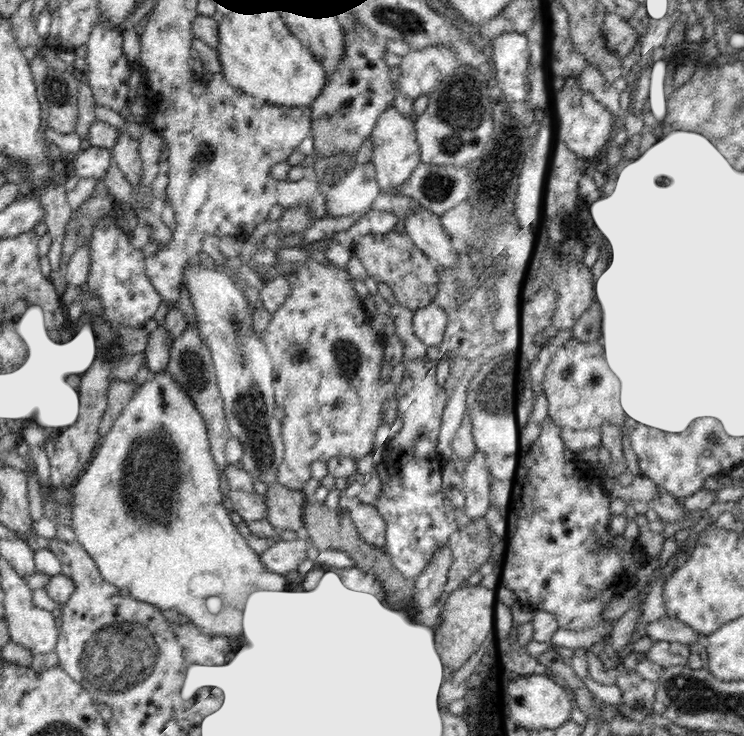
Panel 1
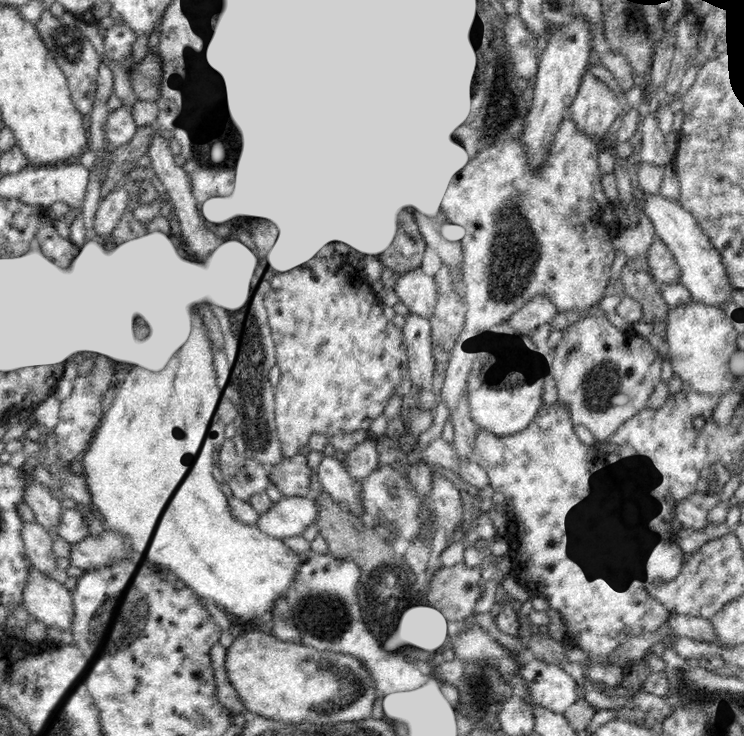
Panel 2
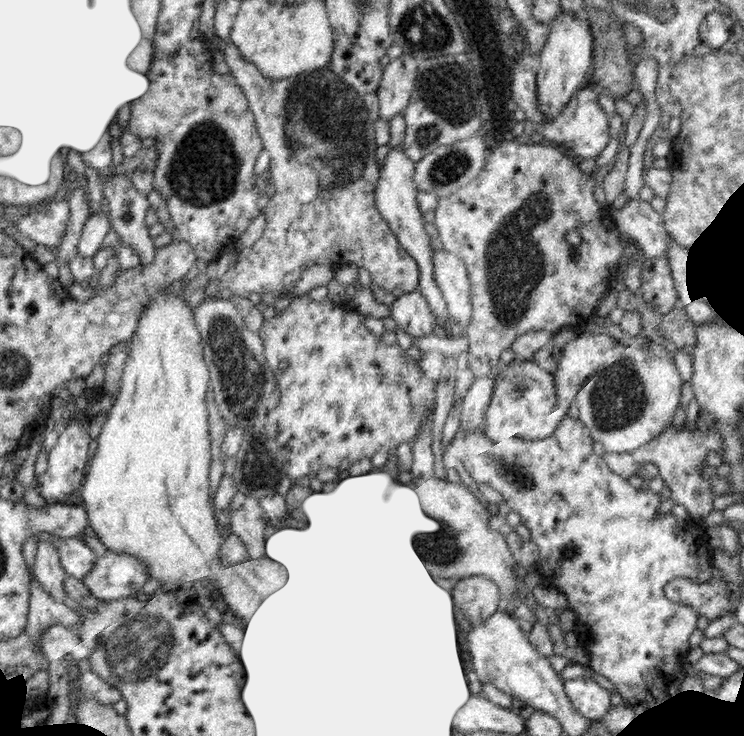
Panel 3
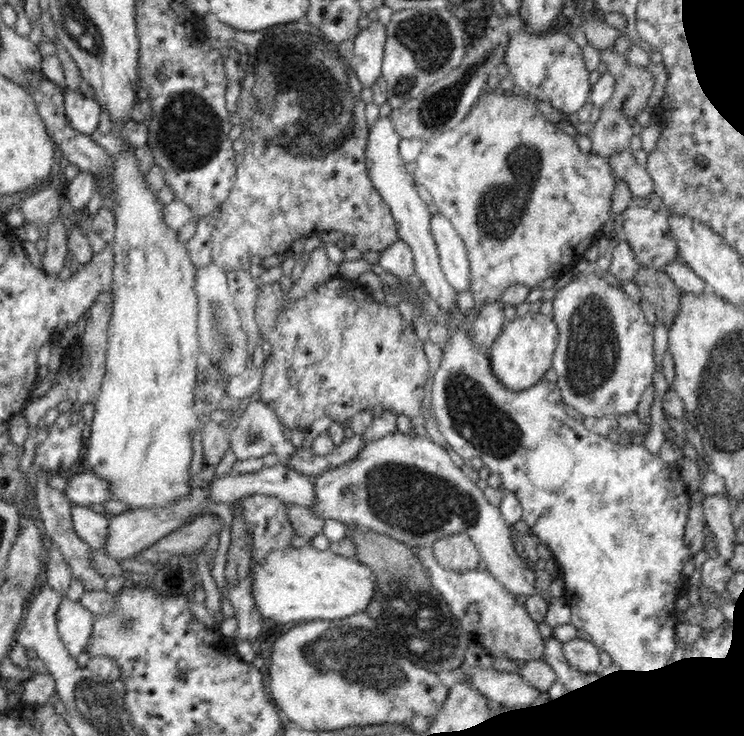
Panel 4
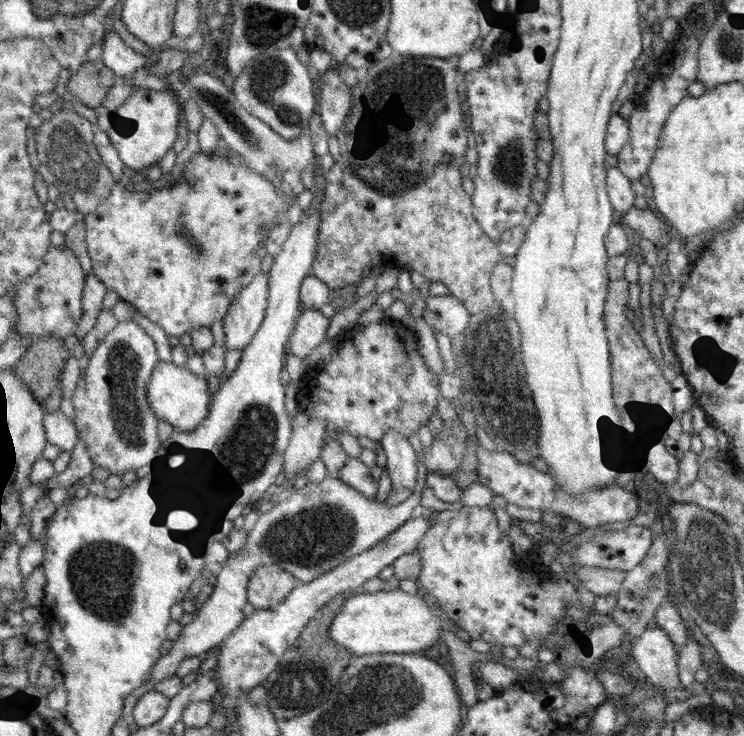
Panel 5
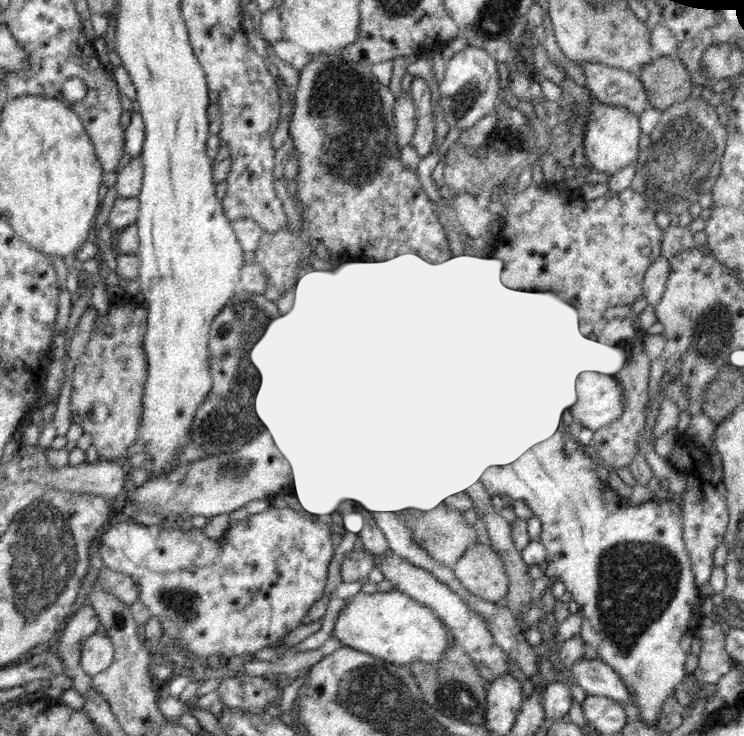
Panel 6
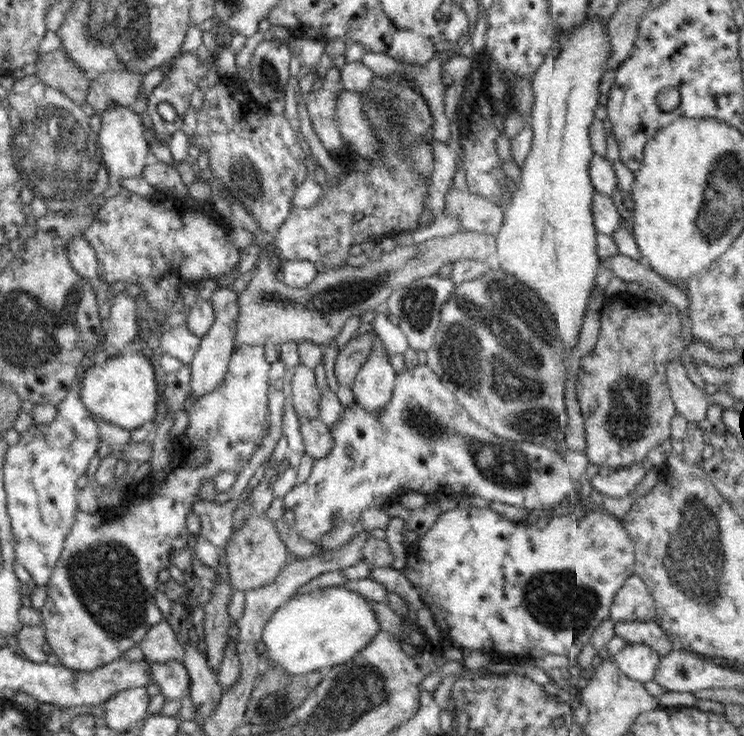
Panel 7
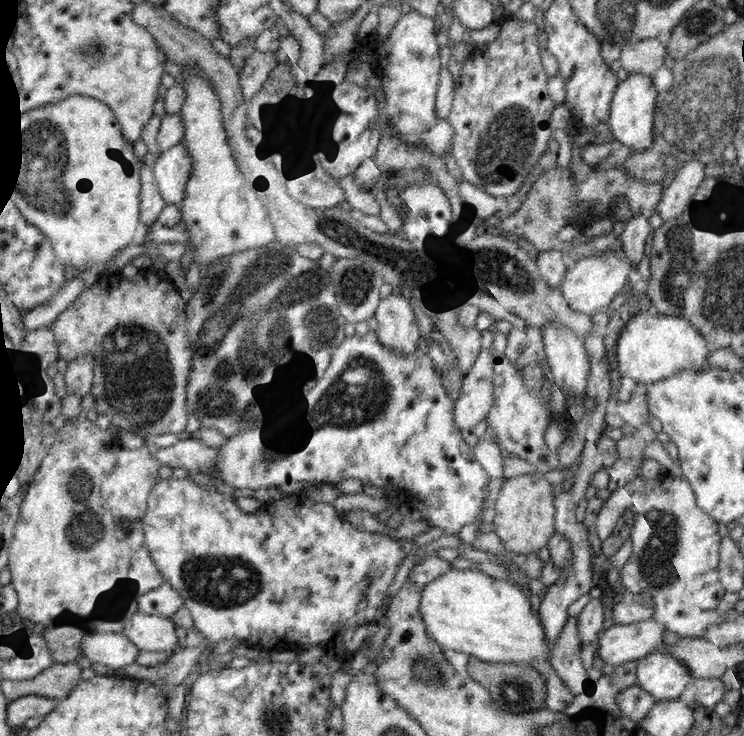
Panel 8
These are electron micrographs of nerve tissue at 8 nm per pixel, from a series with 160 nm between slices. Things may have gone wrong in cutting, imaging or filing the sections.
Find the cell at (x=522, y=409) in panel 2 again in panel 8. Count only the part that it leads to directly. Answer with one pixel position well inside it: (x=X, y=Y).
(x=650, y=348)

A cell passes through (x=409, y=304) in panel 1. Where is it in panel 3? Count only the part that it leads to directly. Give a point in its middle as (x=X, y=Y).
(x=323, y=149)

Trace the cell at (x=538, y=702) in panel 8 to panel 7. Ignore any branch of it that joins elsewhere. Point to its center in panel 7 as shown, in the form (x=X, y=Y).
(x=275, y=695)

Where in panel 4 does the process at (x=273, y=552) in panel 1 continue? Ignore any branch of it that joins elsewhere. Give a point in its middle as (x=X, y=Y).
(x=405, y=487)

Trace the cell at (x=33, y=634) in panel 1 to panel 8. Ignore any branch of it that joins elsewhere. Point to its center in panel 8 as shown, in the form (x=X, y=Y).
(x=148, y=632)

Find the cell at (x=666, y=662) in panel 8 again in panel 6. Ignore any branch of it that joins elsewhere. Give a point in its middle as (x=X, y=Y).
(x=606, y=715)

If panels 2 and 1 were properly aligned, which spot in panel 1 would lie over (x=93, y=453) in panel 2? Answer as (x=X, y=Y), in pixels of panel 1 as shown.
(x=89, y=485)

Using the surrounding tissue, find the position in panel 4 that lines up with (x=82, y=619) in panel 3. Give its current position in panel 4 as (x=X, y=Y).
(x=79, y=591)

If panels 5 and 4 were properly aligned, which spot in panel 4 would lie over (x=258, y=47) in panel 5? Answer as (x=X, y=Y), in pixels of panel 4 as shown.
(x=442, y=3)

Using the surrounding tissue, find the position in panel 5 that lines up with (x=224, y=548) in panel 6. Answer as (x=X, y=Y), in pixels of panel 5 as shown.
(x=519, y=548)

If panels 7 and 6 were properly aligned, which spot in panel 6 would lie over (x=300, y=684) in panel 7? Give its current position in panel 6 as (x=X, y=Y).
(x=443, y=692)

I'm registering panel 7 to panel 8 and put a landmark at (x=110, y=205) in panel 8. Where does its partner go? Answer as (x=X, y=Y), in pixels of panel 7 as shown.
(x=651, y=234)

